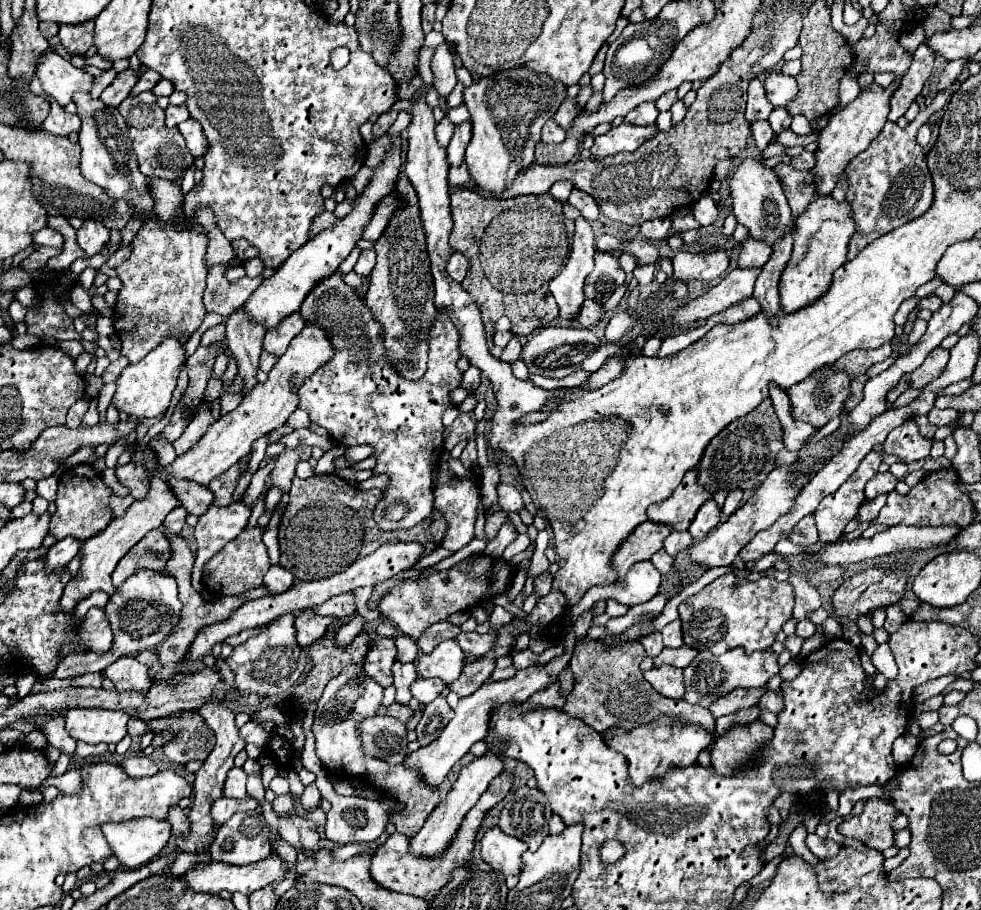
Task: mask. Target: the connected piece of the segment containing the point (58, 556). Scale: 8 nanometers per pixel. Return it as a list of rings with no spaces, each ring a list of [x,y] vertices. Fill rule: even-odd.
[[[66,537],[62,541],[56,541],[44,557],[44,565],[46,565],[48,573],[58,571],[64,565],[68,565],[68,561],[72,561],[76,557],[78,549],[80,549],[80,541],[76,541],[74,537]]]

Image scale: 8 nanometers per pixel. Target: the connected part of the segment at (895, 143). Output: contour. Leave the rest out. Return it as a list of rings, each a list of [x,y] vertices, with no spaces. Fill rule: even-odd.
[[[960,79],[954,81],[946,91],[938,93],[926,111],[920,111],[918,117],[906,127],[900,129],[896,123],[886,121],[880,135],[872,141],[872,145],[860,153],[846,169],[850,177],[850,189],[846,199],[852,203],[852,213],[856,219],[856,233],[850,239],[848,259],[854,259],[858,251],[870,245],[874,239],[884,233],[922,217],[934,203],[934,185],[926,163],[926,153],[916,141],[916,133],[922,123],[926,123],[932,114],[944,108],[950,95],[960,87]]]

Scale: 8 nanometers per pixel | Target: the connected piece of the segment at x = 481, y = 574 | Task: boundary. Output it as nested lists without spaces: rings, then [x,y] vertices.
[[[484,553],[472,555],[454,567],[430,575],[426,581],[404,581],[390,589],[390,593],[380,601],[380,613],[384,619],[392,621],[398,631],[418,639],[424,629],[432,623],[446,621],[448,615],[456,611],[466,611],[484,599],[492,599],[498,593],[504,593],[514,577],[514,565],[504,559],[492,559]]]

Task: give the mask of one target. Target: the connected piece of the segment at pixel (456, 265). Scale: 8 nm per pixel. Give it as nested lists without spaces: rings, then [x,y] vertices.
[[[452,253],[452,257],[450,257],[448,263],[446,263],[446,273],[448,273],[454,281],[462,283],[462,279],[464,279],[464,275],[466,275],[466,269],[468,269],[468,259],[466,259],[462,253]]]

